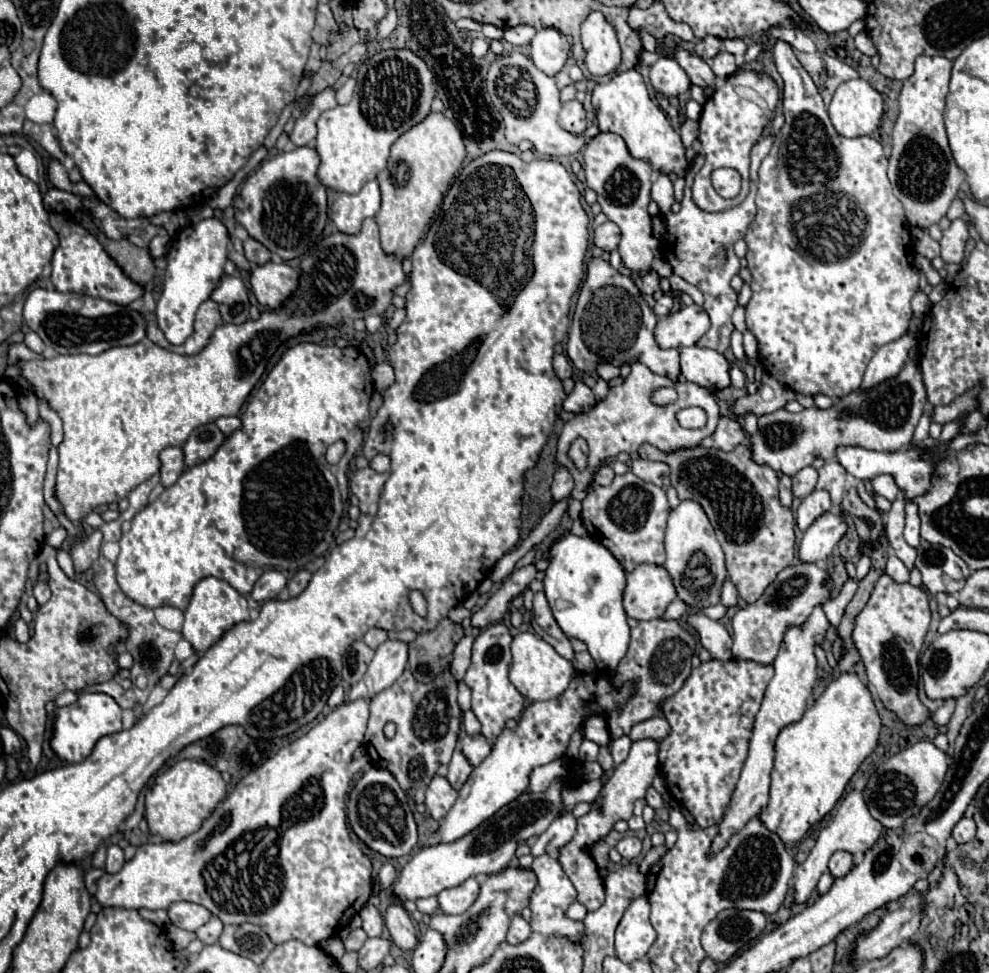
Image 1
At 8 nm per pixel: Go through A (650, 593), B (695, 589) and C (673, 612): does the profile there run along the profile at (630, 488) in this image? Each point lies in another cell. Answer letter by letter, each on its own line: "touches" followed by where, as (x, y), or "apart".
A: touches (642, 563)
B: touches (664, 536)
C: apart

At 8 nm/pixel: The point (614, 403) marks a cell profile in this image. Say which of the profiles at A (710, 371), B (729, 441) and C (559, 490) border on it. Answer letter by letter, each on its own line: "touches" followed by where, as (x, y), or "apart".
A: touches (697, 384)
B: touches (714, 430)
C: touches (570, 476)

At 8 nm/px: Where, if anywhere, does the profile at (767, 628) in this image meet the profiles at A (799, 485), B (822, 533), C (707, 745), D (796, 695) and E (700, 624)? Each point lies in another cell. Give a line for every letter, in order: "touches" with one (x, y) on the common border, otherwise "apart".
A: apart
B: touches (810, 562)
C: touches (753, 661)
D: touches (789, 628)
E: touches (731, 643)

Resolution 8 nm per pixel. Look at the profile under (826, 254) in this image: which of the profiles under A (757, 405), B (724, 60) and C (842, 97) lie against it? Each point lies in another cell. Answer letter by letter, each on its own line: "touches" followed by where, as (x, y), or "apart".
A: touches (781, 382)
B: apart
C: touches (836, 129)

